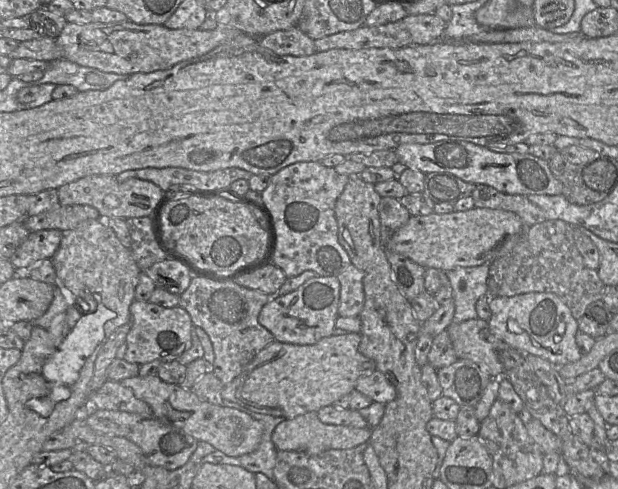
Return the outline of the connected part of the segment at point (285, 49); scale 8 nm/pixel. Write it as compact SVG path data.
M297 26L263 35L259 40L261 46L278 55L309 56L316 52L314 40Z

